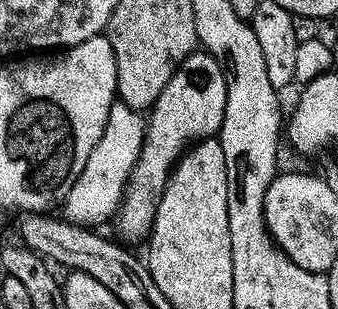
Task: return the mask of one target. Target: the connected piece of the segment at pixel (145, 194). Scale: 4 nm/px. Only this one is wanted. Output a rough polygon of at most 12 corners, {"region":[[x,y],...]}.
{"region":[[187,55],[150,108],[114,224],[144,241],[176,160],[213,138],[228,82]]}

